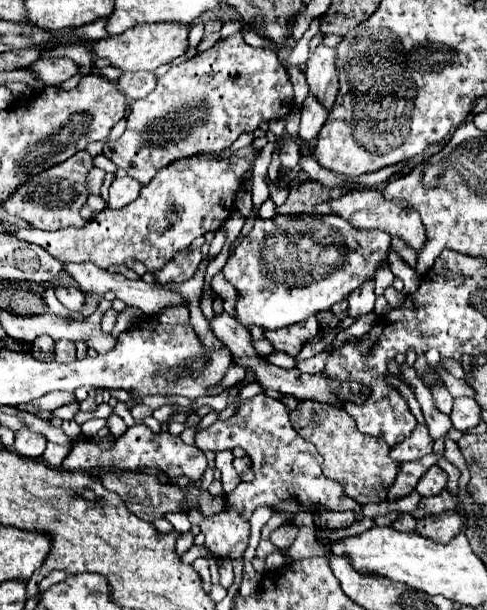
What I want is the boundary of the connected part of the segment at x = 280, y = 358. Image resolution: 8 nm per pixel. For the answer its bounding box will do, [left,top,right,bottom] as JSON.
[269,353,297,369]

